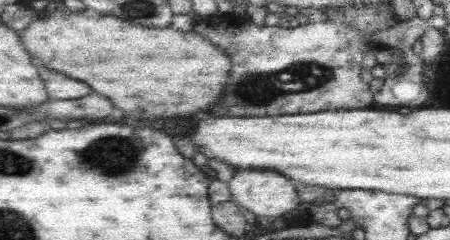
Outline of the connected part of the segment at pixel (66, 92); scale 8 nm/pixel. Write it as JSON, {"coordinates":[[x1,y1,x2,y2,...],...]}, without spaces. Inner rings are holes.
{"coordinates":[[39,66,38,71,41,73,41,79,47,87,47,95,54,100,70,100,79,99,79,97,85,97,91,93,91,89,81,83,81,81,75,81,75,79,69,79,57,71,51,71,51,69,45,69,45,67]]}

